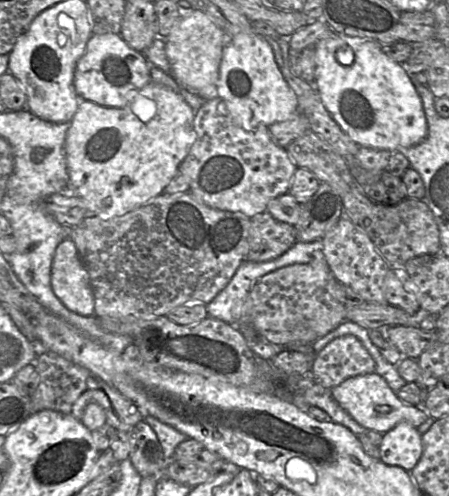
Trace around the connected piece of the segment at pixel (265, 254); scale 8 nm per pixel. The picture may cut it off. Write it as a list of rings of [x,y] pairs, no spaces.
[[[265,211],[251,218],[249,249],[245,260],[273,260],[285,253],[295,242],[295,227],[275,219]]]

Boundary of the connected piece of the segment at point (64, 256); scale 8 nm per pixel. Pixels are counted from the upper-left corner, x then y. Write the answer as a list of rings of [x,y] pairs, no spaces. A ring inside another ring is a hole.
[[[72,240],[61,241],[51,265],[51,287],[58,299],[81,316],[94,315],[94,295],[89,274]]]

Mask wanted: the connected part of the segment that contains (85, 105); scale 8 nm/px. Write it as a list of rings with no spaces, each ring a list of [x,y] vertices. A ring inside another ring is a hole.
[[[152,80],[135,91],[128,104],[121,108],[104,107],[81,98],[69,123],[64,143],[70,182],[93,216],[109,219],[124,215],[164,193],[165,187],[189,153],[196,135],[193,109],[181,95]],[[106,198],[111,199],[108,207],[102,204]]]

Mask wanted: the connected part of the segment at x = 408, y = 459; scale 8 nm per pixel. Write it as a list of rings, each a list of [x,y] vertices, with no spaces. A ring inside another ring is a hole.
[[[400,422],[383,434],[378,449],[382,462],[410,472],[423,452],[422,435],[408,422]]]

